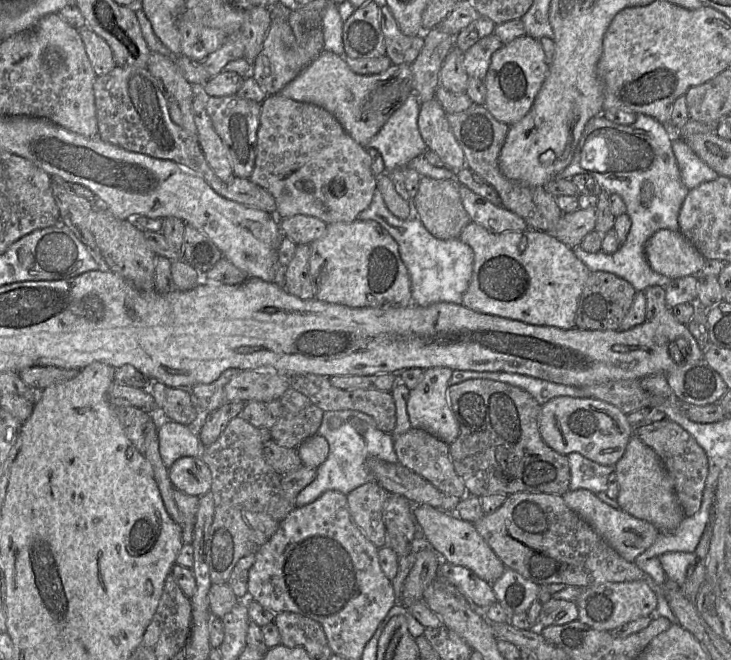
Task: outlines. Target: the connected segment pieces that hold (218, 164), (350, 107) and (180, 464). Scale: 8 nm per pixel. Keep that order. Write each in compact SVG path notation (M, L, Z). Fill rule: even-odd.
M197 88L193 100L194 120L198 131L198 143L212 171L222 181L235 178L228 149L216 132L207 113L207 96L203 88Z
M323 50L276 95L324 108L339 121L356 143L365 148L411 94L415 95L410 64L392 64L383 73L360 75L351 70L345 56Z
M185 456L169 468L169 479L175 489L201 497L211 488L211 471L200 457Z

